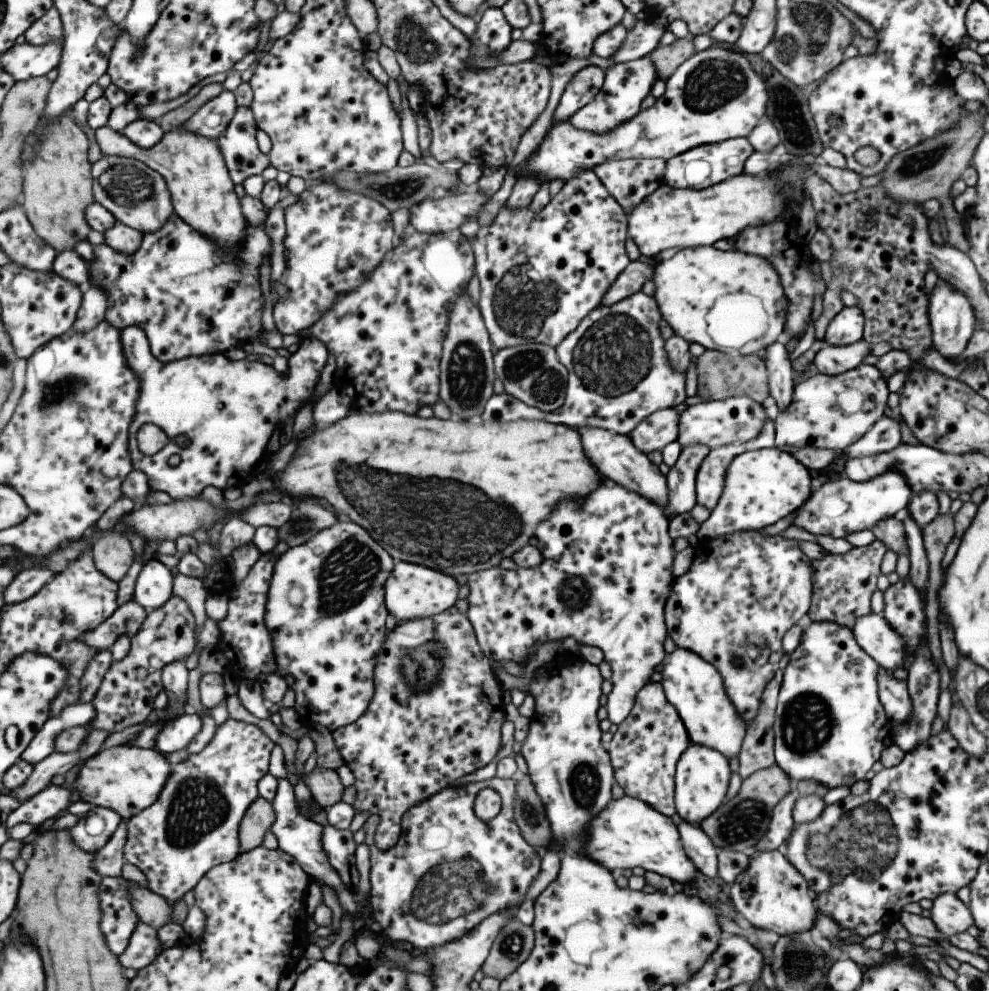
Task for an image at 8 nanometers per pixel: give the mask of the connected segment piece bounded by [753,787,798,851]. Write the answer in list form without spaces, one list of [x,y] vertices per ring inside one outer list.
[[[793,787],[787,795],[779,800],[771,813],[765,834],[757,841],[753,851],[772,851],[782,848],[794,825],[792,806],[797,796],[798,792]]]

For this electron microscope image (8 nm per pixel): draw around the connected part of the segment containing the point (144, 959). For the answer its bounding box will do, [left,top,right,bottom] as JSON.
[117,921,161,971]

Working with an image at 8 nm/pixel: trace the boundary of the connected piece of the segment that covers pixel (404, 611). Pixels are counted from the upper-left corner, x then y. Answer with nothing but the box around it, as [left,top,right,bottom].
[384,561,457,622]

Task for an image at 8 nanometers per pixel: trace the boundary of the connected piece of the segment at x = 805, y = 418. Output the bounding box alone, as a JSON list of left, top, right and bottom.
[774,362,888,454]

